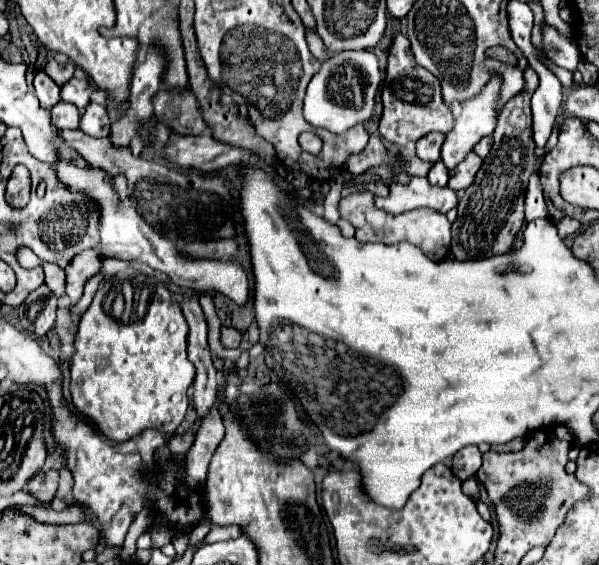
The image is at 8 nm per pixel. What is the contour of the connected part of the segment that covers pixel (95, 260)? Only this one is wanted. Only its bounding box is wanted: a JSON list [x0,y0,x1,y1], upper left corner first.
[65,250,101,306]

